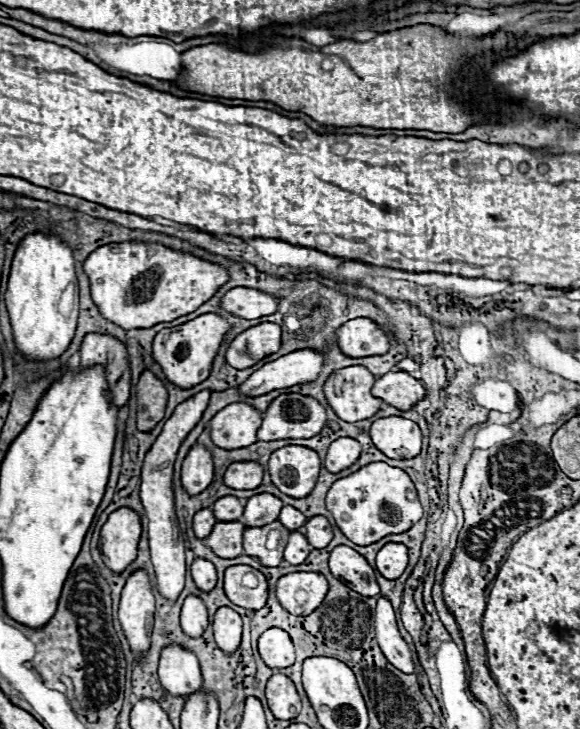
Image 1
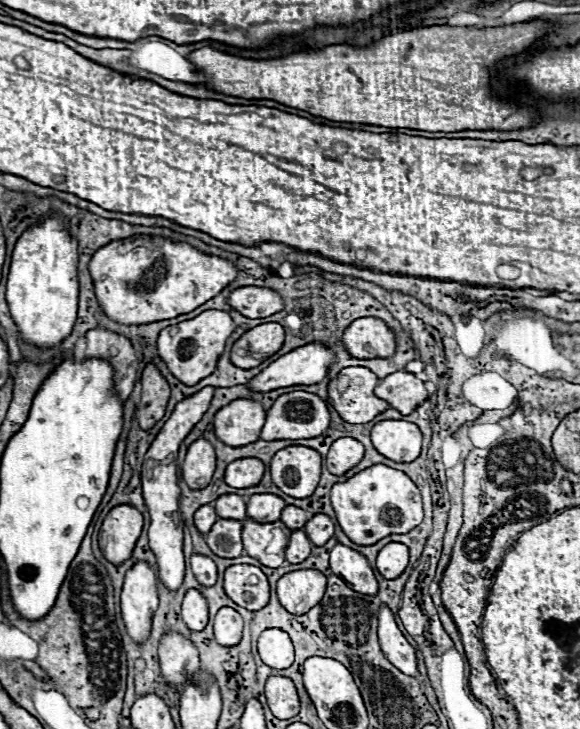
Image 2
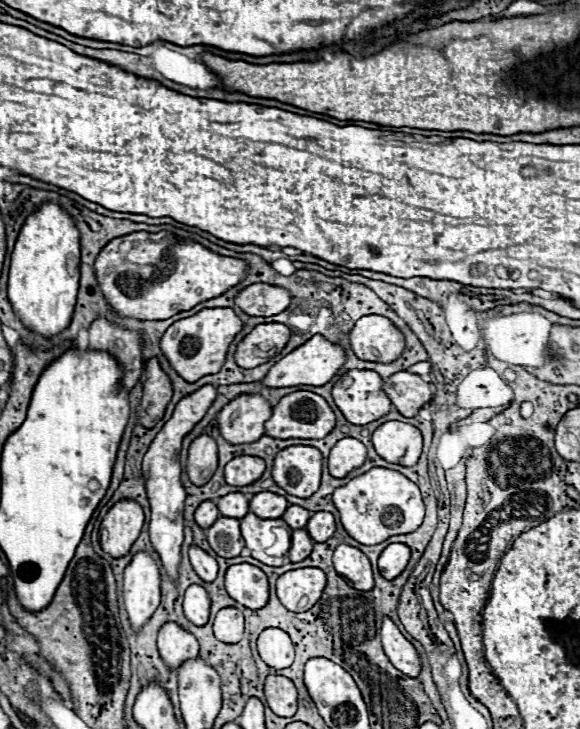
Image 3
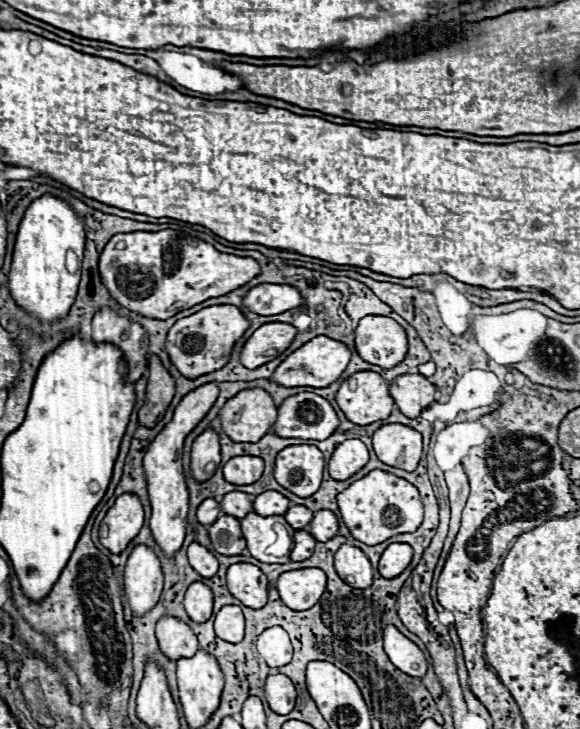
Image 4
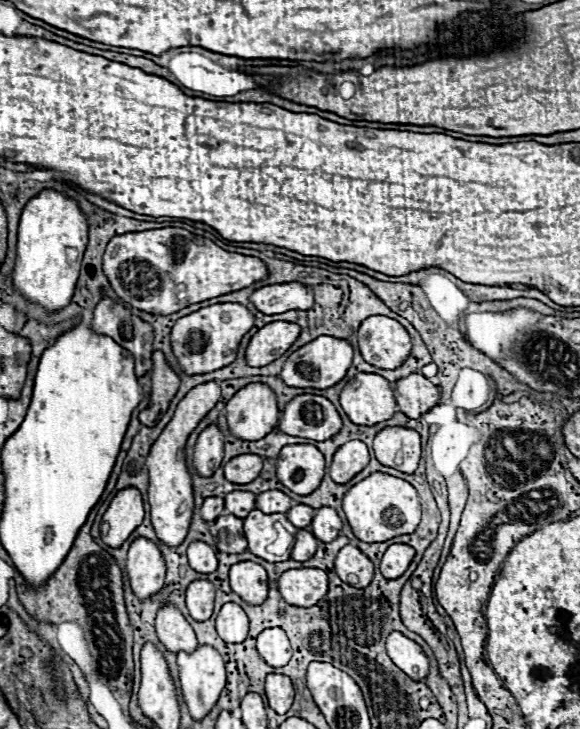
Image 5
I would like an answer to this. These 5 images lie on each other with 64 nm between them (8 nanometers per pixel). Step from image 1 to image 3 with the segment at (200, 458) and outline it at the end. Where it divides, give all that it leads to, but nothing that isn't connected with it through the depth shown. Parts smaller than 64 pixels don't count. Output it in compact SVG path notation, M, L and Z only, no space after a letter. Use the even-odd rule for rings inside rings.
M202 434L198 436L192 444L190 444L190 450L188 450L188 462L186 462L186 472L188 472L188 478L194 486L204 486L214 470L218 466L218 448L216 448L216 442Z

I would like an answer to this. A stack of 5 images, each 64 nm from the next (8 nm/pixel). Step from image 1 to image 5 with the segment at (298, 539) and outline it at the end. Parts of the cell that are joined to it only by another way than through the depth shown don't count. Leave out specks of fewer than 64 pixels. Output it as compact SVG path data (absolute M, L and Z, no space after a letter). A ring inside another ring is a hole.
M298 530L296 542L294 542L294 548L292 548L292 560L296 560L296 562L310 560L316 552L316 546L318 546L318 540L312 536L312 532Z

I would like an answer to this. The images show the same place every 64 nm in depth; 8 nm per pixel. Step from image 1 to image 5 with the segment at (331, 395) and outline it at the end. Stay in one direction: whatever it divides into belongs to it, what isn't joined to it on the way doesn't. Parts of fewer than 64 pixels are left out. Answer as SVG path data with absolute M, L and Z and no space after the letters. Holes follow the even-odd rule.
M360 372L340 392L340 406L358 426L374 426L396 412L390 382L378 374Z

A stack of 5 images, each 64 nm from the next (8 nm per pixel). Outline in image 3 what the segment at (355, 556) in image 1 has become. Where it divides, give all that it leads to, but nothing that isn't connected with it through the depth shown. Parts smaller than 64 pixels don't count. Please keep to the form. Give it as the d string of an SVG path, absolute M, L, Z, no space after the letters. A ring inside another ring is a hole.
M348 544L336 546L332 564L334 564L334 570L340 576L344 576L352 588L362 590L362 592L370 592L374 588L370 560L358 548L352 548Z

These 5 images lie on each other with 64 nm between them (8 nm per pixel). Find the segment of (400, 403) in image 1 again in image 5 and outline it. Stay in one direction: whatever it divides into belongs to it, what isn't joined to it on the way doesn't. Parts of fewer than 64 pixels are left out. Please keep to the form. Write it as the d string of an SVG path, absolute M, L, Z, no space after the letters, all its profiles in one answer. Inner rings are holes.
M410 374L404 380L394 382L392 390L400 412L404 412L412 420L418 420L440 402L438 386L434 386L422 374Z

